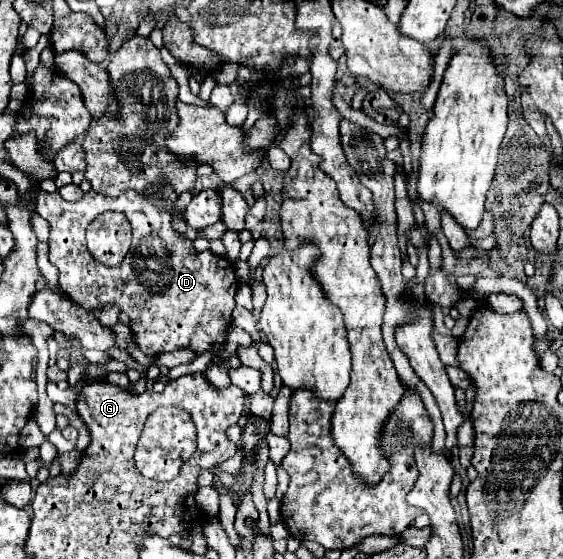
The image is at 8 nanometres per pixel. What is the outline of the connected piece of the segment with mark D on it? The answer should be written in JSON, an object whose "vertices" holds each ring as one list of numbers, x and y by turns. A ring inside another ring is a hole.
{"vertices":[[94,190,86,192,80,202,68,202,60,196,60,192,38,192,36,198,36,212,50,222,50,262,60,272,60,288,64,294,76,302,78,306,84,306,86,310,94,310,102,302,110,302,118,306,122,312,130,316,130,330,140,346,140,350,148,356,172,352,176,348,192,348,198,354,206,352,210,346,220,346,224,342,226,330,232,326,232,310,234,310,234,296,238,290,238,280,234,276,234,268,224,256,216,256,212,252,196,252,192,242,184,240,172,230,172,214,166,212,158,202,148,202,144,196,140,196,134,190,126,190,118,198,104,198,102,194,96,194],[114,210,122,212,134,230,132,248,126,256,126,260,120,266,104,266,96,262,96,258,86,248,86,228,88,224,102,212]]}

